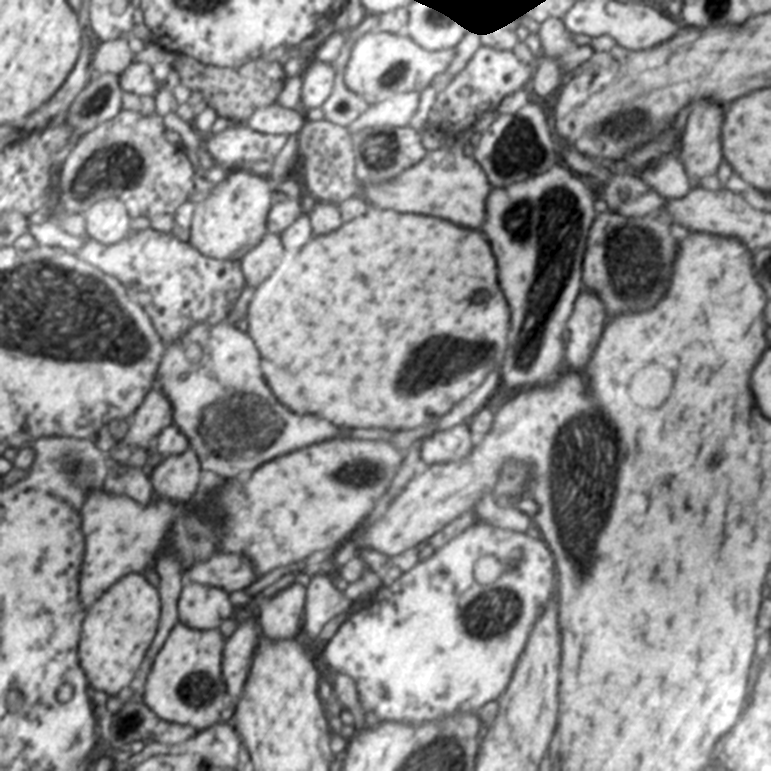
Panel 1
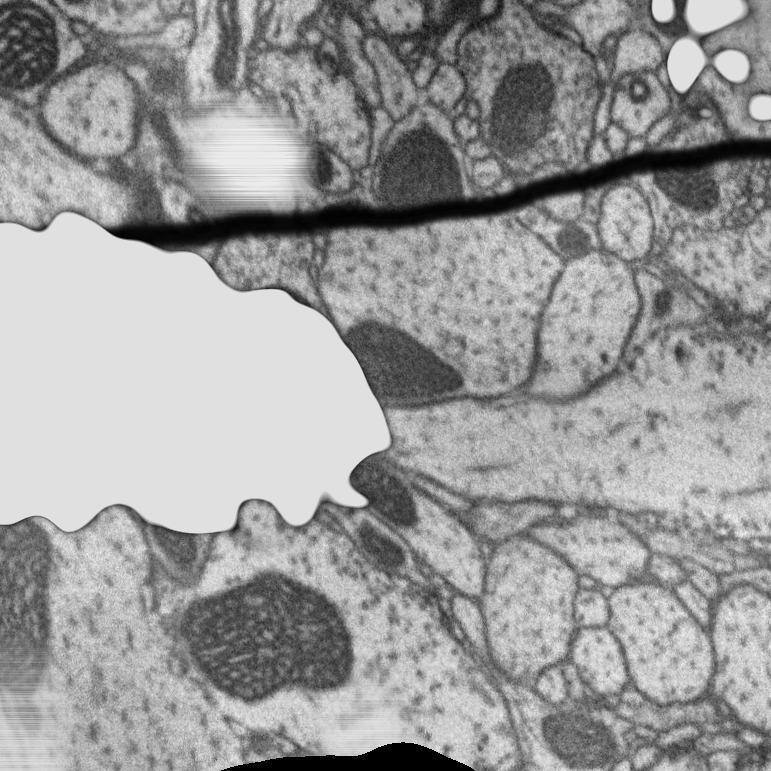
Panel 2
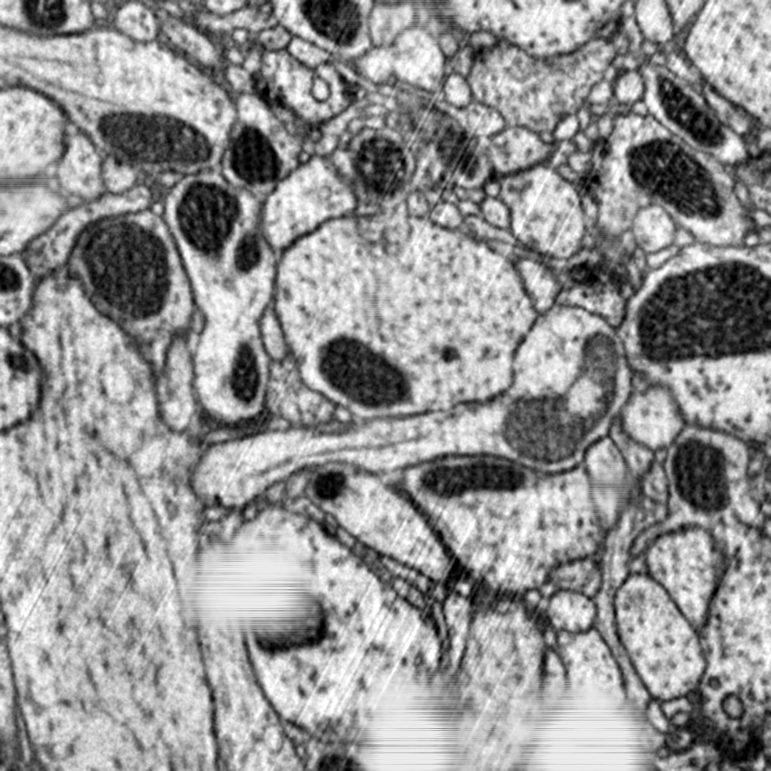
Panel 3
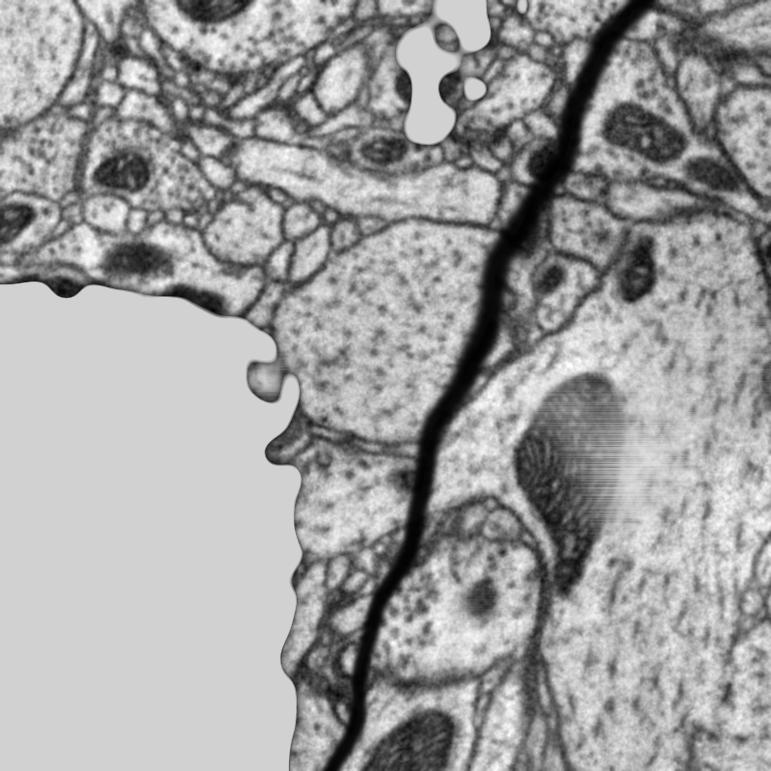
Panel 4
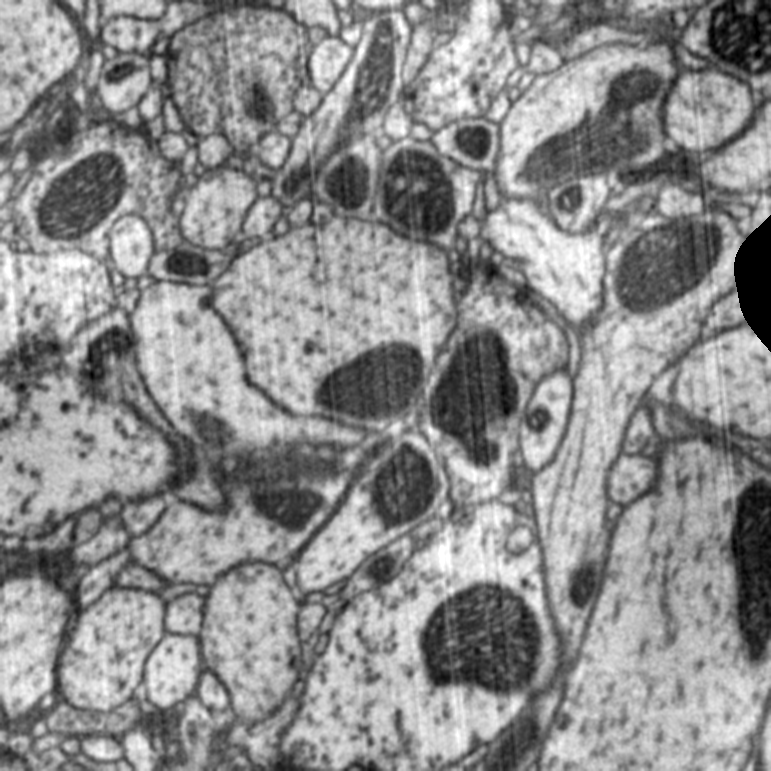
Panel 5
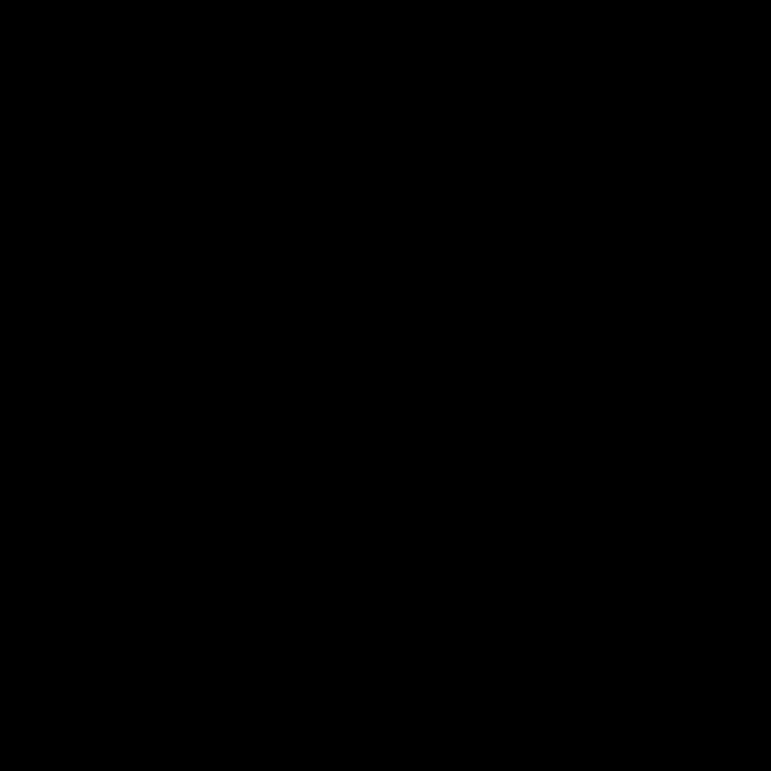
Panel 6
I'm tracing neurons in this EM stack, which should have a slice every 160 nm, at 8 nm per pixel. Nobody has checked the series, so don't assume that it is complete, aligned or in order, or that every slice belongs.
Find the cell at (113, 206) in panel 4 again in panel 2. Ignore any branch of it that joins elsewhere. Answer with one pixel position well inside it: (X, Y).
(625, 226)

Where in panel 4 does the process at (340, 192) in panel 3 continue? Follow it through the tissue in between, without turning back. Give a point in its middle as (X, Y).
(447, 193)

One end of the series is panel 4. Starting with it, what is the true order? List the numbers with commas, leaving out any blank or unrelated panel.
4, 1, 3, 5, 2

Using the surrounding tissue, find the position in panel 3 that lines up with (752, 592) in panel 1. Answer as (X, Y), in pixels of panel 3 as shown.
(18, 592)

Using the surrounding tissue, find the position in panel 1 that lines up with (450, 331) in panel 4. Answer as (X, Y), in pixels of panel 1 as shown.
(420, 319)

